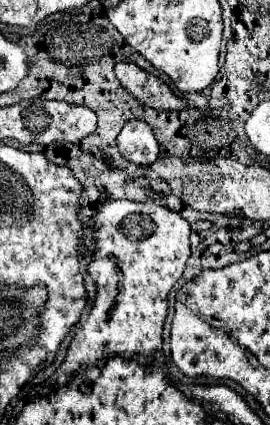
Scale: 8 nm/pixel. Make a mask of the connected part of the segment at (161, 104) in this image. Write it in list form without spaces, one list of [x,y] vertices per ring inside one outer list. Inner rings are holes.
[[[116,63],[114,71],[122,87],[148,107],[170,111],[180,111],[188,107],[188,103],[182,97],[174,95],[174,91],[160,77],[142,71],[134,63]]]

